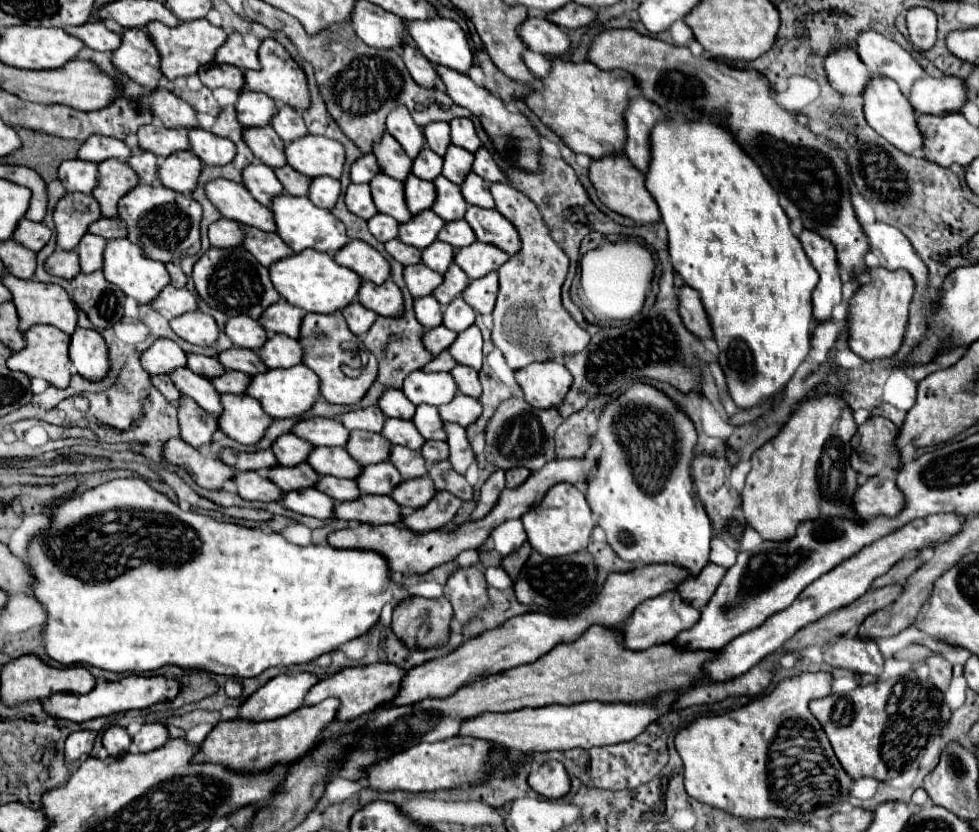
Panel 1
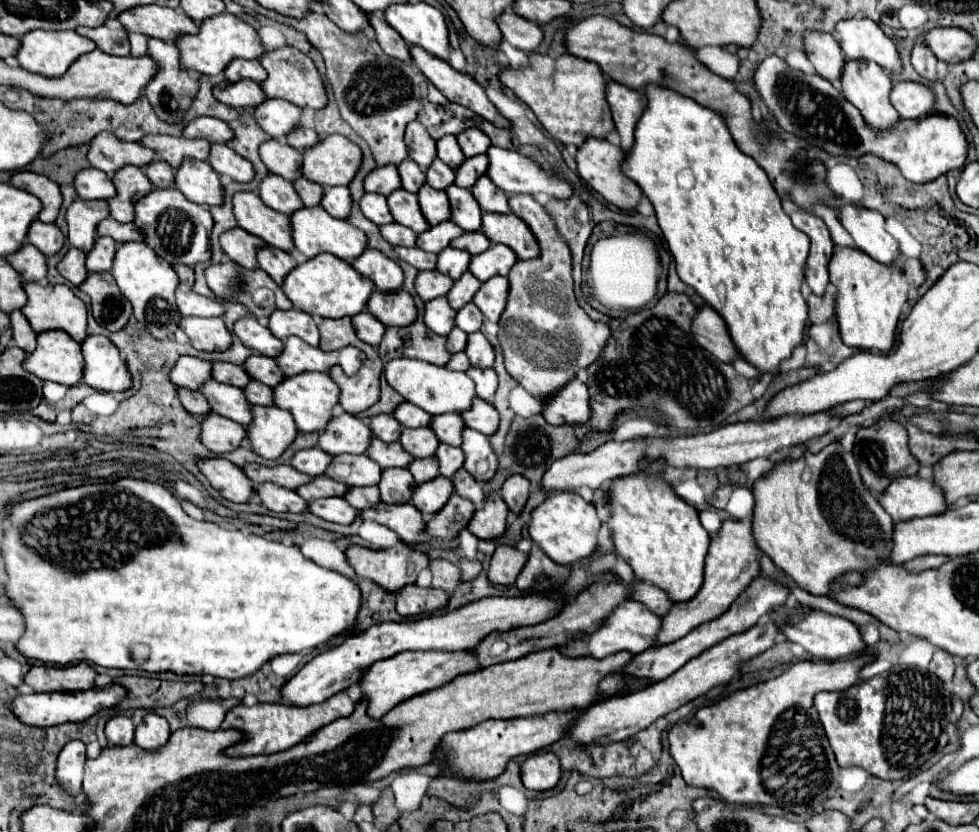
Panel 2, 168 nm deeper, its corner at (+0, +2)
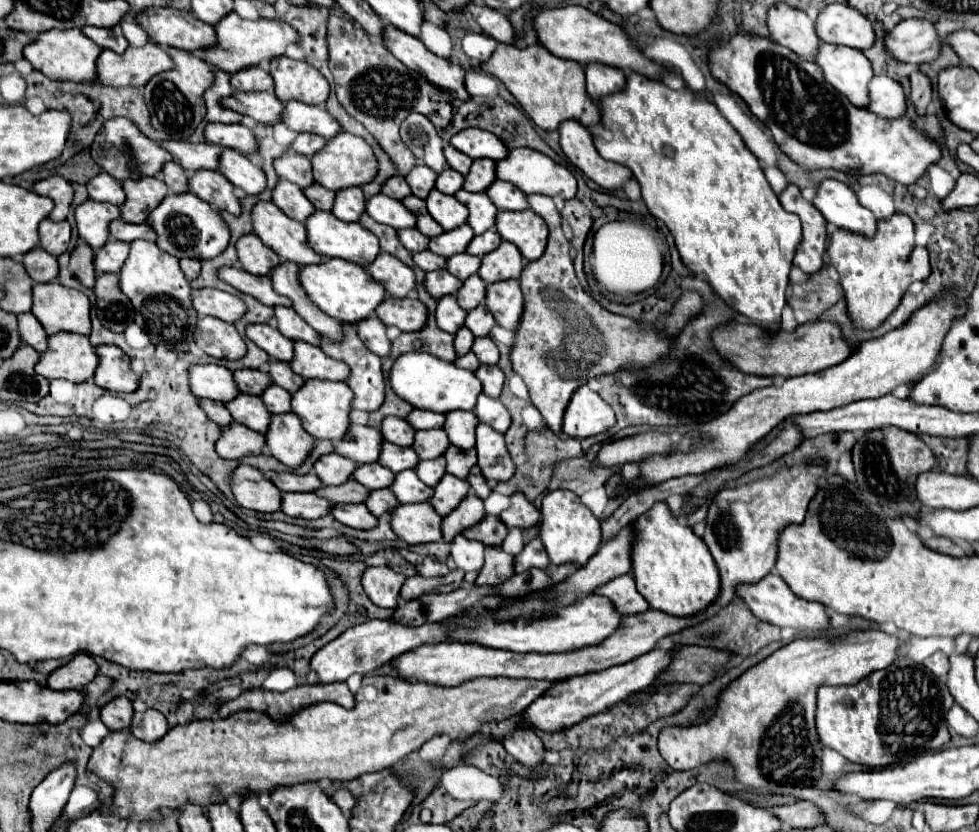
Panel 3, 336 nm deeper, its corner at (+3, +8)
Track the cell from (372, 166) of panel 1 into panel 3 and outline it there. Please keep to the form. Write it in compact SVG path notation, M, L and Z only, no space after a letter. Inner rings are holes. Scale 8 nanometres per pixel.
M391 177L385 185L383 185L383 193L393 197L393 199L405 199L411 195L411 187L407 185L405 177Z

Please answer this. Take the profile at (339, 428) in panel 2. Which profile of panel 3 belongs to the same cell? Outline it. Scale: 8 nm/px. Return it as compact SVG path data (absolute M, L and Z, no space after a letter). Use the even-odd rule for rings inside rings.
M357 425L357 433L351 431L345 439L335 441L335 453L353 459L357 465L367 465L379 459L381 443L383 435L379 429Z

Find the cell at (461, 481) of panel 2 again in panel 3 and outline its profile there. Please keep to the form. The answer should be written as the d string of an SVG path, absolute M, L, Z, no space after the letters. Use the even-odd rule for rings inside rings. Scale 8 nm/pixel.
M473 467L473 469L471 469L471 475L467 477L467 481L469 481L469 485L471 485L471 489L473 489L473 493L475 493L477 497L481 497L481 499L487 499L487 497L489 497L491 487L487 485L487 481L485 481L483 473L479 471L479 467Z

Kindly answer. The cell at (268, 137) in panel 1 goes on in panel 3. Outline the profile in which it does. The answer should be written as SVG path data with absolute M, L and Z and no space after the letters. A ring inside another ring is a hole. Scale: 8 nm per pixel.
M285 153L275 161L275 171L281 179L287 179L301 189L307 189L311 183L315 183L311 173L311 161L297 153Z

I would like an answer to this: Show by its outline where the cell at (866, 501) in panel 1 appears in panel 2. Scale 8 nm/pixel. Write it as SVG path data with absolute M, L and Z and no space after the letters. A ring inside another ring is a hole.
M896 477L880 495L880 505L894 521L936 515L948 509L944 495L930 479Z

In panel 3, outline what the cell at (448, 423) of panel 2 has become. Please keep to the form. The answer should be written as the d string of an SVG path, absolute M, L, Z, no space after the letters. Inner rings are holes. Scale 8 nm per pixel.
M451 411L447 413L445 431L449 441L459 449L471 449L475 445L475 427L479 419L473 411Z

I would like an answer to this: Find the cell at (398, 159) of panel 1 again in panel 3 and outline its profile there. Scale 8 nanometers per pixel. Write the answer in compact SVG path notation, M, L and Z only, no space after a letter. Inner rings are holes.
M417 165L417 167L413 167L413 171L405 179L407 179L415 197L427 199L427 195L435 189L437 173L431 171L427 165Z

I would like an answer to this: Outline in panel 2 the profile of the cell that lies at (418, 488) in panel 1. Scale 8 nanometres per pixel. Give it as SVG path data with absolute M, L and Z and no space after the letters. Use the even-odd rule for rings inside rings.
M434 477L426 483L420 483L414 487L414 493L412 493L412 499L410 503L424 515L432 515L436 513L438 509L442 509L442 505L446 505L448 497L452 495L454 487L452 487L452 481L446 479L446 477Z

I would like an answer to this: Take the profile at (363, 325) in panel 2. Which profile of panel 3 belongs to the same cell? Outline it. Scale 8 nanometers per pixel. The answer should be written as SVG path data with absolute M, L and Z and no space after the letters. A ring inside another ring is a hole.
M375 315L371 319L363 319L363 323L357 325L357 333L363 339L363 343L367 345L367 349L379 357L387 357L391 351L391 341L389 341L385 329L387 327Z

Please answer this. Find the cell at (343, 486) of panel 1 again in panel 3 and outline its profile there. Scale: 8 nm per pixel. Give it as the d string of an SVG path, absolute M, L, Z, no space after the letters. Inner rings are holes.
M379 489L369 493L369 499L365 505L375 517L383 517L383 515L389 515L399 505L399 501L395 499L395 493L391 493L391 489Z

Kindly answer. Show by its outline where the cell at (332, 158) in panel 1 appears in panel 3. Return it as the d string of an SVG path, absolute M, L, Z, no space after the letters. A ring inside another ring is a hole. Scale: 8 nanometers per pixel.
M339 133L337 137L329 139L327 145L317 155L311 157L311 163L313 163L315 181L331 191L341 191L347 187L361 187L365 183L371 183L379 171L371 145L365 139L359 139L351 133Z

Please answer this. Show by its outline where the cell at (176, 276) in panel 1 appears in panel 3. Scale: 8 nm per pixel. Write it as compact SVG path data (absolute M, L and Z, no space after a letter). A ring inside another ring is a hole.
M181 259L181 269L189 281L197 279L201 273L201 261L199 259Z

